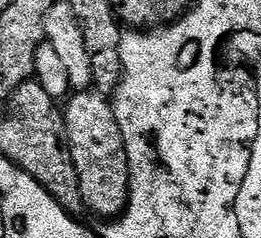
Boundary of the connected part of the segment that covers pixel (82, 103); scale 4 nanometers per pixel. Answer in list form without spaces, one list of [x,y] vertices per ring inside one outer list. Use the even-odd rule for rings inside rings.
[[[96,89],[79,91],[64,104],[63,114],[75,173],[79,173],[79,193],[82,204],[88,210],[90,207],[95,214],[102,215],[102,220],[105,221],[120,216],[125,206],[129,204],[129,162],[127,161],[127,149],[123,141],[123,133],[119,129],[119,121],[113,112],[112,102]]]

